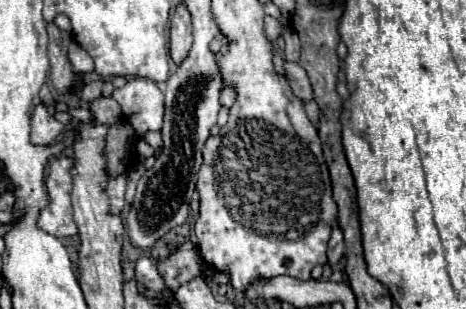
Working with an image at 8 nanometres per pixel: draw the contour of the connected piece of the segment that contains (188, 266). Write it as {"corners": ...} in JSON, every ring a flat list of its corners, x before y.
{"corners":[[186,242,170,258,160,260,158,268,162,270,170,290,174,290,182,282,188,282,190,278,194,278,194,276,198,276,202,272,202,258,198,254,196,244]]}

